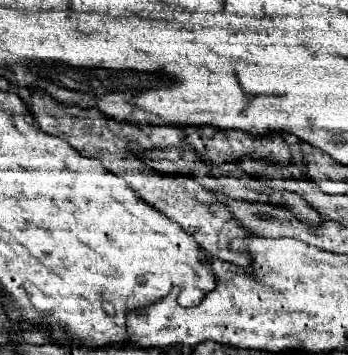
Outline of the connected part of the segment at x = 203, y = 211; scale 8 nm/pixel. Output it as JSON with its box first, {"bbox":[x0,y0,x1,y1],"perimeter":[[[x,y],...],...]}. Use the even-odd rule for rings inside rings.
{"bbox":[121,168,255,272],"perimeter":[[[143,168],[139,172],[123,172],[121,174],[133,188],[135,192],[139,192],[151,206],[155,206],[159,212],[163,212],[167,218],[171,218],[173,222],[179,222],[187,232],[191,232],[191,236],[203,246],[203,250],[219,260],[231,262],[247,272],[251,272],[251,256],[249,254],[235,254],[231,252],[229,244],[235,238],[249,238],[255,236],[253,230],[243,228],[243,224],[239,224],[229,208],[227,208],[227,198],[221,194],[215,194],[211,190],[205,190],[195,178],[189,176],[173,176],[173,174],[159,174],[151,168]]]}

